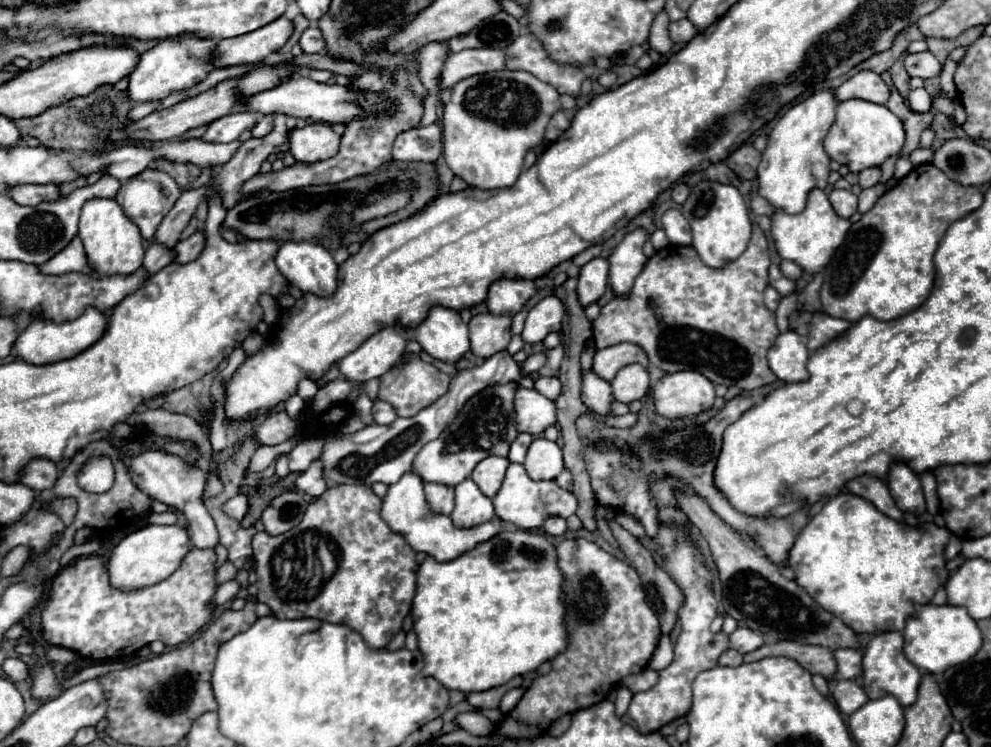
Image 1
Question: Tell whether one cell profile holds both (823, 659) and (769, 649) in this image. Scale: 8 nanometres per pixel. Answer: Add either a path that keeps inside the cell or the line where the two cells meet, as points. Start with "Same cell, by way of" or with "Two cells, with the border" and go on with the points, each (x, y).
Same cell, by way of (796, 654)

